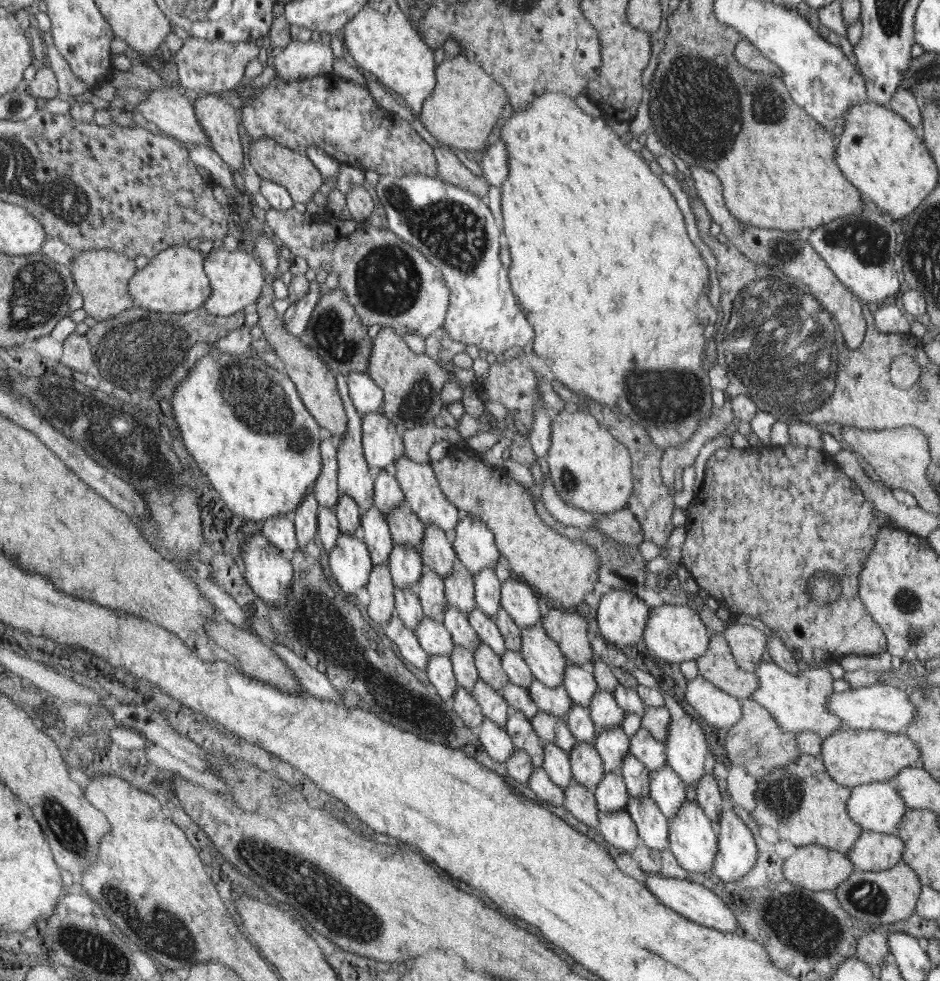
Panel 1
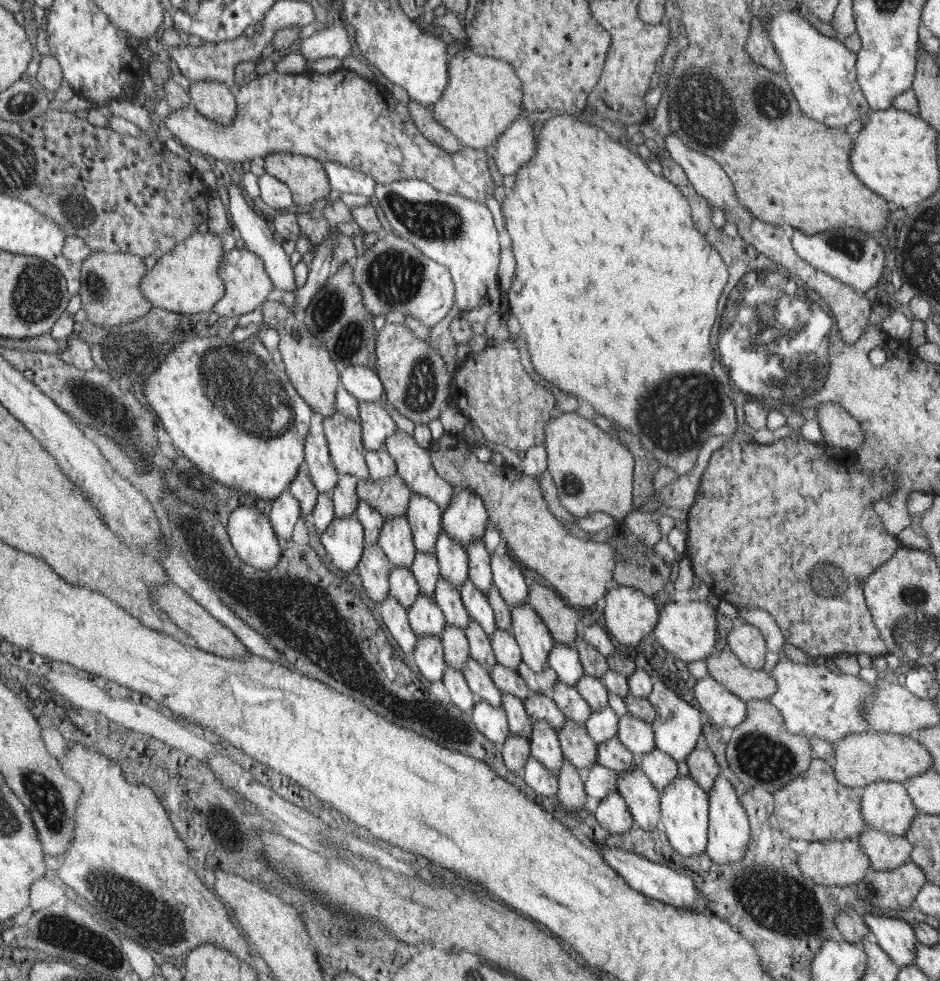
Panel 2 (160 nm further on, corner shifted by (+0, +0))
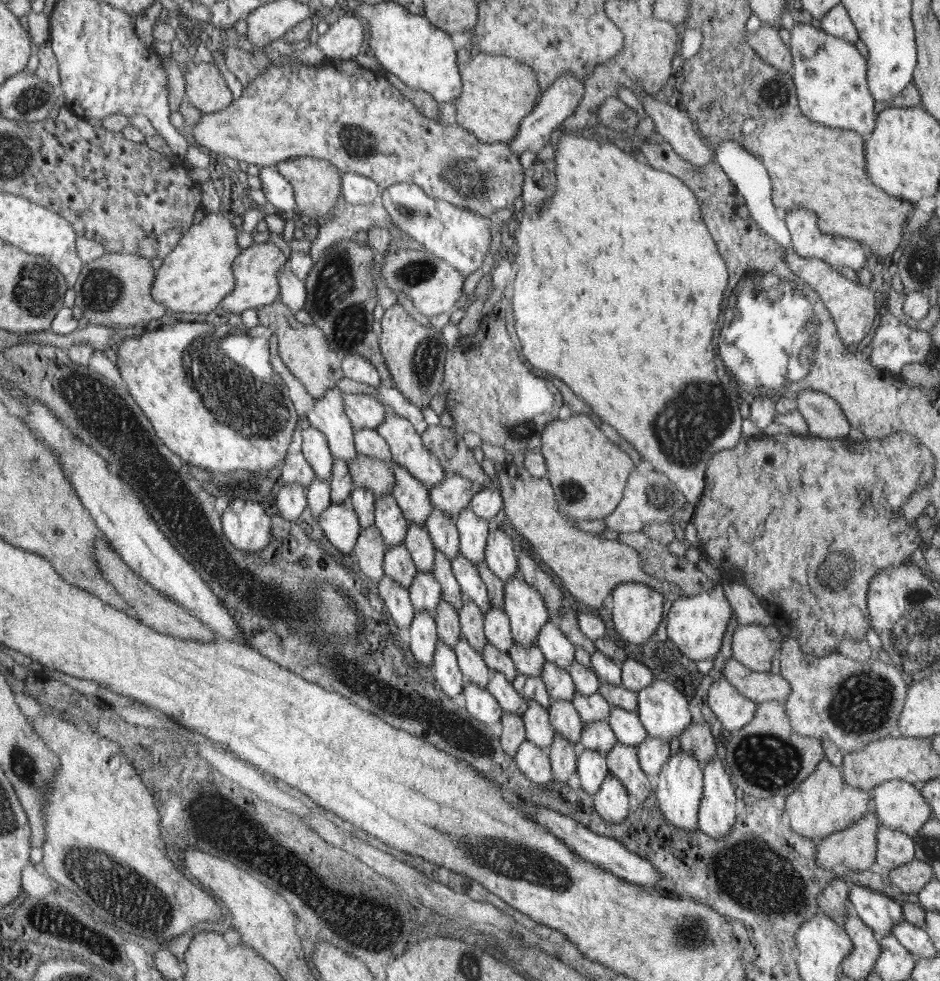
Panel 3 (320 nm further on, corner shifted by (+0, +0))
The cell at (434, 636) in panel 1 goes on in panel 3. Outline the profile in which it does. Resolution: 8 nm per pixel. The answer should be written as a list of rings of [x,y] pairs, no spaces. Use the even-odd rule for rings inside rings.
[[[417,571],[411,583],[409,596],[416,613],[428,611],[435,618],[437,604],[441,599],[441,588],[436,577],[430,571]]]

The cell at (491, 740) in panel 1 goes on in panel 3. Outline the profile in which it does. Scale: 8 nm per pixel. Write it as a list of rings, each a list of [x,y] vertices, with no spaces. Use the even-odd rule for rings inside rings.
[[[466,681],[460,701],[474,718],[492,729],[498,729],[503,710],[487,687],[482,688],[476,683]]]

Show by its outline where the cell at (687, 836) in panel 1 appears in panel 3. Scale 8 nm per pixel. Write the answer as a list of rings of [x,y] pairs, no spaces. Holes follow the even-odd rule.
[[[684,749],[669,754],[664,765],[660,769],[658,777],[654,780],[654,791],[659,802],[659,807],[672,824],[680,824],[680,828],[688,828],[688,832],[694,832],[698,828],[700,799],[702,798],[702,768],[696,757]]]

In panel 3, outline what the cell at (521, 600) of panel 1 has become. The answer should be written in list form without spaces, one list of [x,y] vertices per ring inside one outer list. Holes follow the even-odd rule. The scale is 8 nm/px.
[[[491,530],[489,533],[486,543],[486,563],[504,583],[510,582],[509,580],[519,573],[512,538],[504,530]]]

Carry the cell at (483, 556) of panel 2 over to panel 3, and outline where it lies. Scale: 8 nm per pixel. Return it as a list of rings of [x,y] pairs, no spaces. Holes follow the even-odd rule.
[[[466,508],[459,512],[455,524],[460,538],[460,553],[478,568],[480,562],[486,562],[486,543],[491,532],[489,520]]]

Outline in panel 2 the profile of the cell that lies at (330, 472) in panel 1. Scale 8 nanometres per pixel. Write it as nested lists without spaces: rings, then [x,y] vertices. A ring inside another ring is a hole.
[[[326,434],[308,435],[304,452],[305,466],[317,491],[332,494],[340,476],[331,459]]]

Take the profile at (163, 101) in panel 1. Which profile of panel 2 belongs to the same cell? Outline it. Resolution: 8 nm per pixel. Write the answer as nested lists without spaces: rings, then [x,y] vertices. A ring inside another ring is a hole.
[[[340,67],[335,72],[318,74],[304,71],[301,74],[270,74],[257,77],[256,80],[242,84],[236,90],[239,111],[230,126],[216,124],[202,116],[192,104],[172,114],[164,120],[164,125],[181,140],[184,146],[191,146],[202,152],[214,163],[234,162],[247,165],[255,158],[266,158],[273,152],[289,152],[304,155],[322,162],[339,162],[372,177],[376,184],[391,184],[396,181],[422,180],[434,189],[450,195],[460,195],[466,199],[485,202],[492,194],[493,182],[490,172],[490,160],[484,149],[473,149],[462,145],[455,153],[447,153],[416,126],[410,110],[401,104],[378,83],[360,78],[356,72]]]

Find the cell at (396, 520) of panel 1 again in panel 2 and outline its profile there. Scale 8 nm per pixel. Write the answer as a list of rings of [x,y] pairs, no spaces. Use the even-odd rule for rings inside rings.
[[[396,474],[375,481],[371,477],[360,479],[356,494],[360,501],[365,500],[384,518],[392,520],[392,517],[406,517],[411,490],[405,480]]]

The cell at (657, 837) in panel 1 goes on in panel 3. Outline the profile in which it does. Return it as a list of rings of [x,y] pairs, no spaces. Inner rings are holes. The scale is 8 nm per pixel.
[[[616,741],[605,757],[609,772],[617,776],[629,794],[634,794],[642,804],[654,789],[654,780],[641,769],[637,748]]]

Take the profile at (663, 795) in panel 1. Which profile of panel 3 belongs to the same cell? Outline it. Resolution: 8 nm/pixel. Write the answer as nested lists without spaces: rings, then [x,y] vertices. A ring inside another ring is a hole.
[[[648,735],[637,746],[637,757],[641,769],[655,780],[658,777],[662,765],[670,754],[670,745],[667,740],[660,737],[651,737]]]

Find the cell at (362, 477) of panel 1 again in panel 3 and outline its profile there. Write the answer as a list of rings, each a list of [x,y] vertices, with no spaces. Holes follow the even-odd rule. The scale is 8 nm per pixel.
[[[337,388],[328,389],[324,393],[324,396],[315,399],[313,404],[314,408],[307,413],[309,424],[320,429],[320,432],[325,434],[330,444],[331,454],[334,456],[334,460],[340,459],[346,464],[348,461],[352,461],[358,452],[355,449],[355,430],[352,428],[351,420],[345,411],[343,394]]]

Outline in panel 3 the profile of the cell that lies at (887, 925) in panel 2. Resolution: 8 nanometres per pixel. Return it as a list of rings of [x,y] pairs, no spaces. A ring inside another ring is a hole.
[[[850,884],[850,905],[874,934],[885,937],[893,934],[893,926],[903,918],[903,909],[896,899],[867,886]]]

